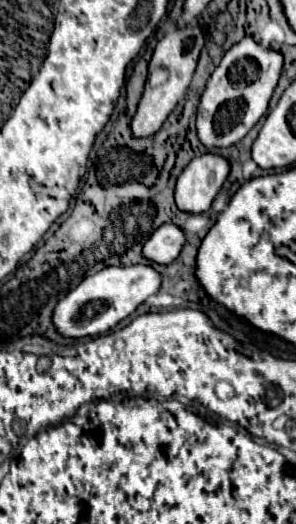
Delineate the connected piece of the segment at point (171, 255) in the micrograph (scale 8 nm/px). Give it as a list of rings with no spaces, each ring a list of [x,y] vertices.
[[[165,223],[159,229],[155,229],[149,237],[149,241],[143,245],[143,257],[157,265],[169,265],[177,259],[181,247],[185,243],[185,235],[177,225]]]

